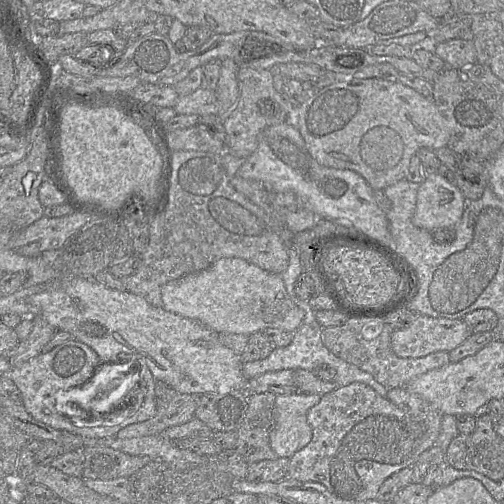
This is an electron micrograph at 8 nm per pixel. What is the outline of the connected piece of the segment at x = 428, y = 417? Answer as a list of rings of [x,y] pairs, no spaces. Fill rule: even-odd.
[[[354,382],[336,388],[322,395],[320,401],[308,411],[312,440],[290,458],[287,478],[320,483],[343,500],[373,500],[388,477],[411,467],[423,452],[436,444],[442,418],[443,414],[424,400],[420,410],[404,411],[364,383]]]

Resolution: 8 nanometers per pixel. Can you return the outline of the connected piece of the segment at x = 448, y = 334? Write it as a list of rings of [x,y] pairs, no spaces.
[[[416,315],[405,328],[393,330],[391,349],[400,358],[421,358],[434,352],[450,352],[469,336],[462,319]]]

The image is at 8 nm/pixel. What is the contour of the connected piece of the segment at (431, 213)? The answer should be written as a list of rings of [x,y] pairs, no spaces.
[[[435,173],[425,178],[418,188],[416,207],[415,207],[414,214],[412,216],[412,223],[416,227],[425,229],[428,231],[432,231],[434,229],[444,228],[444,227],[455,228],[455,234],[456,234],[456,225],[458,224],[458,222],[462,217],[466,203],[467,203],[467,200],[465,199],[461,191],[458,189],[456,184],[452,184],[448,182],[441,175],[439,175],[438,173]]]

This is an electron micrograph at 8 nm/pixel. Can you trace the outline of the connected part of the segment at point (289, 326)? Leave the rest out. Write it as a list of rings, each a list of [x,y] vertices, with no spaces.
[[[221,258],[208,268],[166,283],[161,290],[163,308],[196,320],[217,334],[246,334],[277,328],[295,332],[304,320],[304,311],[290,298],[280,274],[268,272],[244,259]]]

